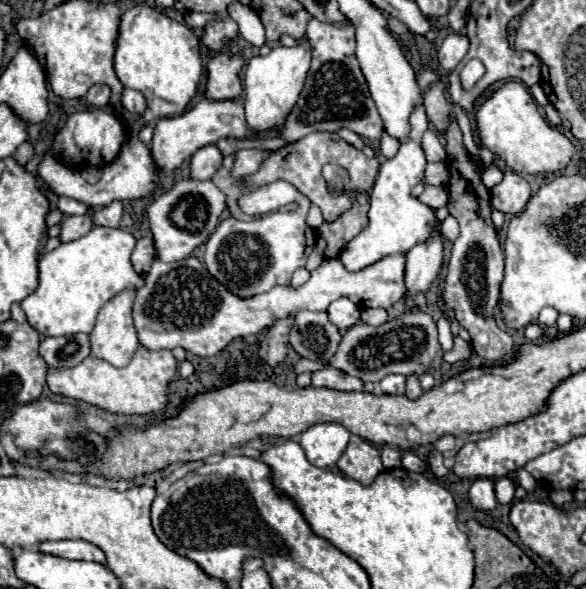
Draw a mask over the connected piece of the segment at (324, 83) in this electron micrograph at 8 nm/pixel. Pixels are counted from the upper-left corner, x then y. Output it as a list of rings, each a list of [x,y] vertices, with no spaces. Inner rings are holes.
[[[313,18],[307,26],[305,38],[311,44],[311,68],[303,94],[297,102],[297,108],[293,108],[291,116],[287,118],[281,138],[287,142],[297,142],[317,130],[337,132],[339,128],[349,128],[359,136],[379,140],[383,132],[383,120],[369,96],[355,56],[355,24],[349,18],[341,22],[319,22]]]

